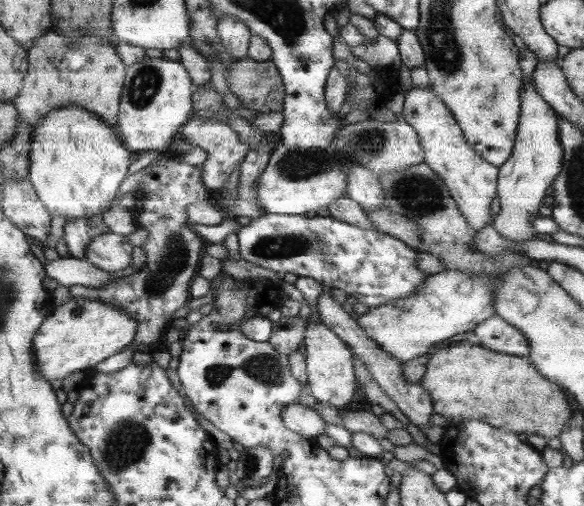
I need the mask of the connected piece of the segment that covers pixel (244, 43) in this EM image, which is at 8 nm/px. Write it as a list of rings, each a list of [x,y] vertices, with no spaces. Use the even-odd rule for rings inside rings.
[[[222,17],[216,25],[221,45],[225,51],[234,60],[245,57],[252,35],[246,24],[234,17]]]

